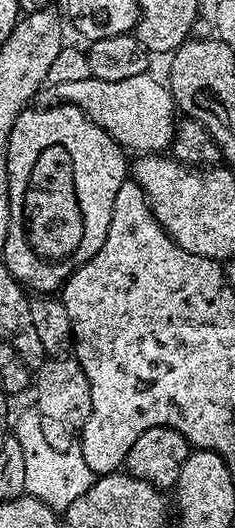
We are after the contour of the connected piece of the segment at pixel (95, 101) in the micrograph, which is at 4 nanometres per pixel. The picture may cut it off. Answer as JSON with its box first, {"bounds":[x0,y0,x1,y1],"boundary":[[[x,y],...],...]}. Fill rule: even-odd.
{"bounds":[41,74,177,154],"boundary":[[[144,74],[137,78],[124,78],[122,82],[101,82],[100,80],[82,80],[81,82],[65,82],[44,87],[41,92],[42,99],[48,100],[48,105],[63,105],[79,108],[89,119],[101,126],[124,150],[132,148],[135,154],[159,154],[170,149],[175,142],[177,127],[177,109],[175,99],[171,96],[171,89],[166,83],[157,81],[151,74]]]}

